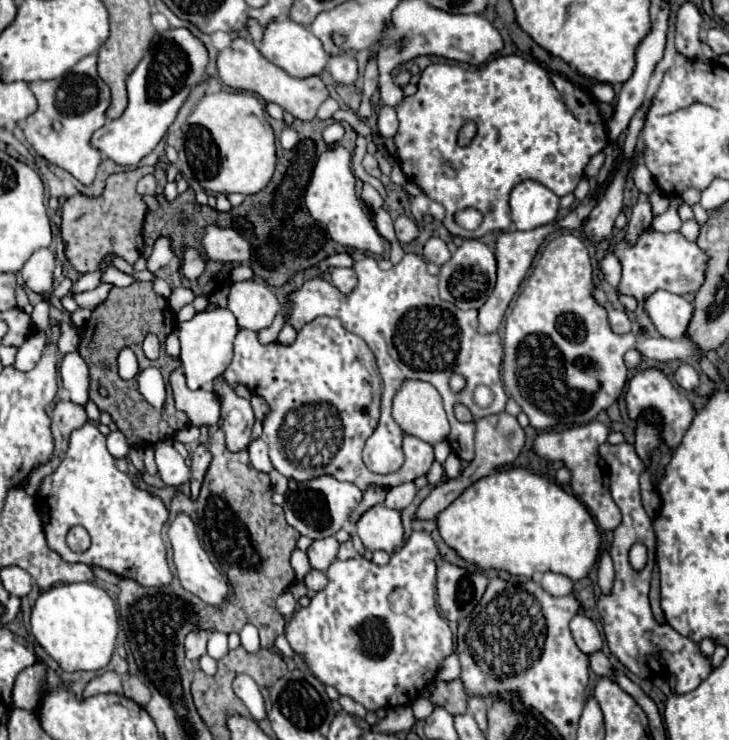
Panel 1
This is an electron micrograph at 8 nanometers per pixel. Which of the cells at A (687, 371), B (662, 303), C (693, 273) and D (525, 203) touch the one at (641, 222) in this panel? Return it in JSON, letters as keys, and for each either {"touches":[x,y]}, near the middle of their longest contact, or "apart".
{"A":"apart","B":"apart","C":{"touches":[637,237]},"D":"apart"}

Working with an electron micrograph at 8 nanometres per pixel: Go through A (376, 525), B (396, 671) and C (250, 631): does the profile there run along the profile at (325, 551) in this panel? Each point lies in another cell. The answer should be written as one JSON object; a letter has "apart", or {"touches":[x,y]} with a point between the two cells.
{"A":"apart","B":{"touches":[330,565]},"C":"apart"}

